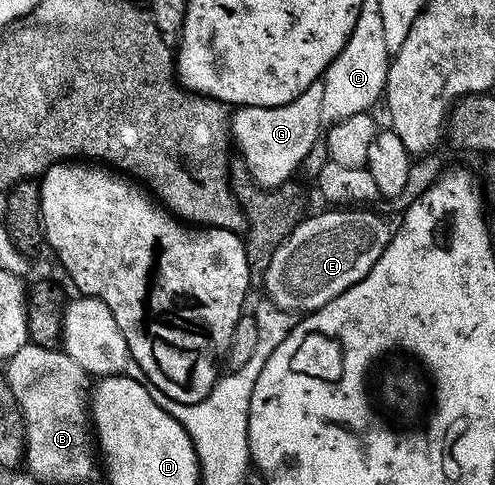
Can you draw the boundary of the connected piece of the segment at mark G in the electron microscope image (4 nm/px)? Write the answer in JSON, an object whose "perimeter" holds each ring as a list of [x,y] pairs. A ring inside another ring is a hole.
{"perimeter":[[[323,81],[312,83],[291,103],[280,107],[248,107],[243,105],[231,115],[230,132],[235,149],[244,155],[251,176],[261,180],[278,180],[287,183],[307,155],[317,147],[324,122],[320,109],[324,95]]]}

